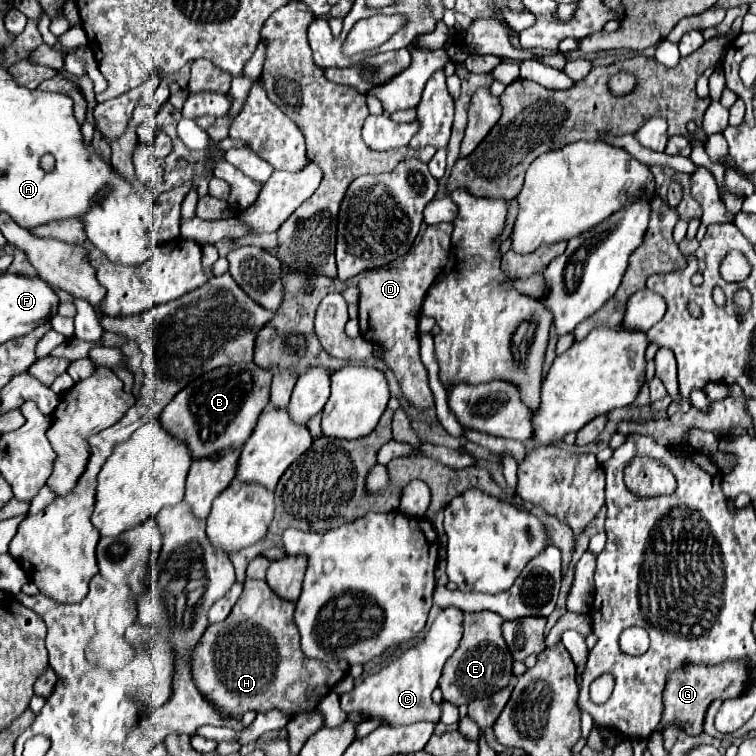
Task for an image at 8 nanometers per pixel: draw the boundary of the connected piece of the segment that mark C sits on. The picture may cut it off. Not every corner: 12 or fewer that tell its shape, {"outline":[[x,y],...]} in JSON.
{"outline":[[462,610],[340,696],[382,726],[438,722],[432,702],[462,638]]}

